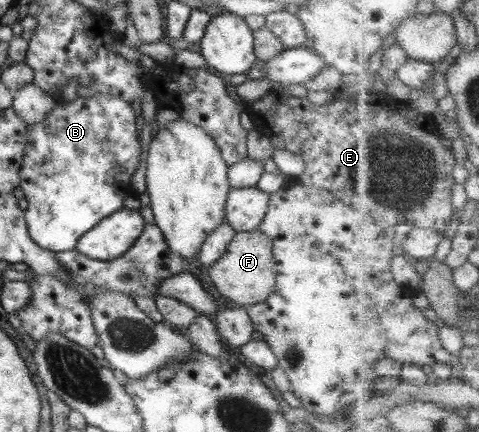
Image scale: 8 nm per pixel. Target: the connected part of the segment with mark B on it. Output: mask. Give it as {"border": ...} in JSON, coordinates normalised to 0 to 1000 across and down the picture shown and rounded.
{"border":[[[194,215],[192,225],[163,225],[142,241],[119,236],[88,280],[58,292],[38,405],[40,433],[58,468],[50,486],[56,539],[75,569],[113,588],[154,579],[175,539],[217,502],[255,484],[261,454],[282,449],[271,428],[292,347],[280,292],[282,252],[246,225]]]}

